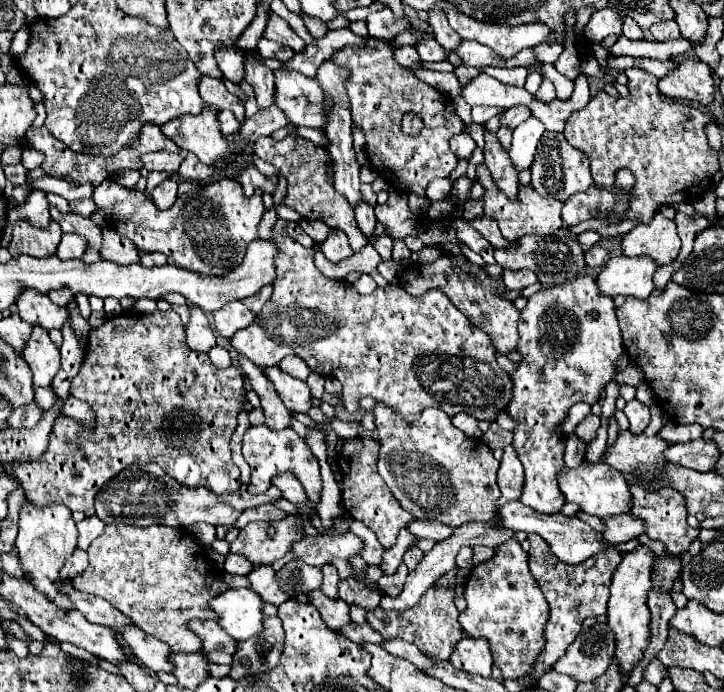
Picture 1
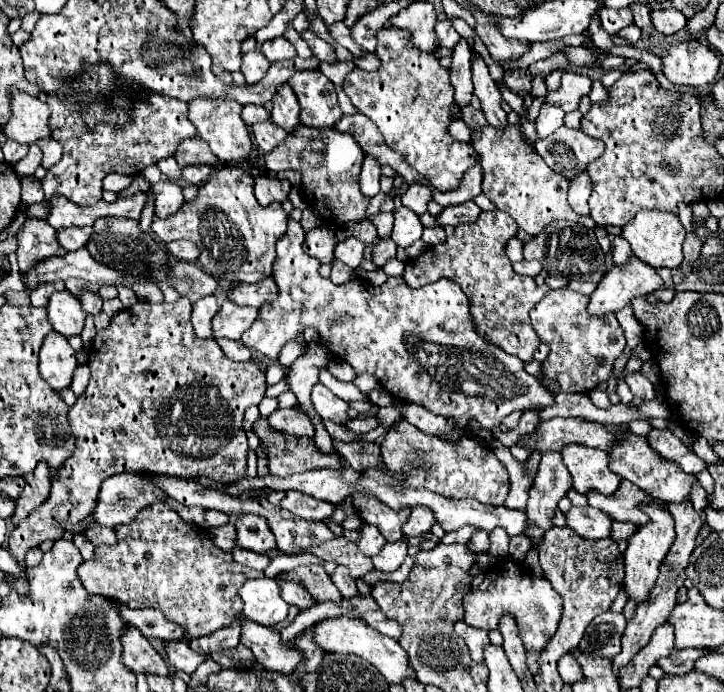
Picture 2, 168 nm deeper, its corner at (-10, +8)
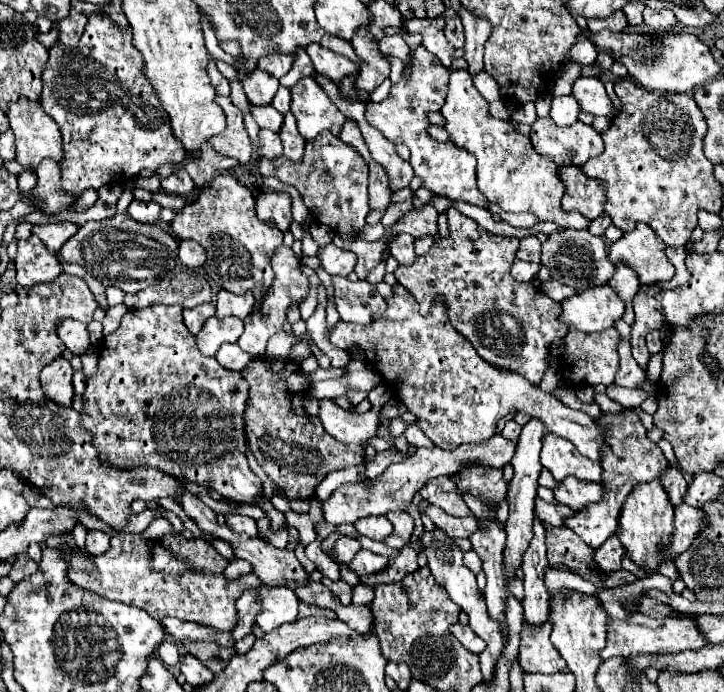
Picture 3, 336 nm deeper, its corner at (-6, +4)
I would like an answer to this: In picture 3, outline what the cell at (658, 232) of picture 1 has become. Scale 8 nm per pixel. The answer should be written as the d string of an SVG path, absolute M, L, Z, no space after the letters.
M638 223L634 231L626 231L616 243L610 247L612 263L628 263L638 273L640 283L654 281L670 281L676 273L674 265L666 257L666 245L646 227L646 223Z

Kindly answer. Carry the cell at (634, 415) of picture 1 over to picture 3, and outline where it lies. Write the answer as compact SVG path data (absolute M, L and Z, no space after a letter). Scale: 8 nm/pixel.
M620 341L618 345L618 355L620 355L620 369L616 375L616 385L622 387L634 387L640 389L642 383L646 383L646 373L642 367L638 367L638 363L634 361L632 353L630 353L630 343L628 341Z

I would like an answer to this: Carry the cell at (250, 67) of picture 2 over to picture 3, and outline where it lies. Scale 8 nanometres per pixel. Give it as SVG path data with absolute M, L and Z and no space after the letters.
M254 69L250 75L246 75L246 79L242 81L242 87L248 95L248 101L254 105L268 105L272 101L272 97L278 91L278 79L274 79L272 75L266 75L266 71L262 69Z

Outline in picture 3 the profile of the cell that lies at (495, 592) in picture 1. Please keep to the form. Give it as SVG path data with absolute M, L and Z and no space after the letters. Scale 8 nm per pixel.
M548 619L542 627L522 625L520 635L520 665L524 673L556 673L566 671L564 659L558 655L558 649L550 643L552 621Z

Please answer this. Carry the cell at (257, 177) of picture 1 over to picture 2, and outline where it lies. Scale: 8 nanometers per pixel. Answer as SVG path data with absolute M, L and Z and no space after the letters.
M258 177L256 179L256 199L262 207L270 205L270 203L284 203L288 199L290 193L290 183L284 179L276 179L276 177Z

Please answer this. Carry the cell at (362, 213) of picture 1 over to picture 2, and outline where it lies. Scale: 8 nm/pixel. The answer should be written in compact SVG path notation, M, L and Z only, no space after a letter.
M366 155L364 165L362 165L362 173L360 173L360 187L366 197L374 197L376 193L380 193L380 185L378 185L380 175L382 175L382 171L380 171L378 159L372 155Z

